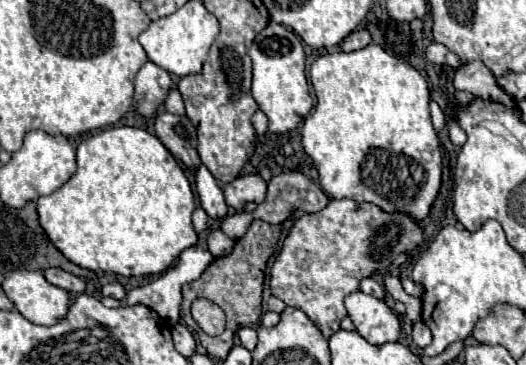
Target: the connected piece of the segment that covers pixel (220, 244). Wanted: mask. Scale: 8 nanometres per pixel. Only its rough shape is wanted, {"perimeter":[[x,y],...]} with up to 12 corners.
{"perimeter":[[211,232],[209,252],[215,258],[229,254],[235,242],[223,232]]}

